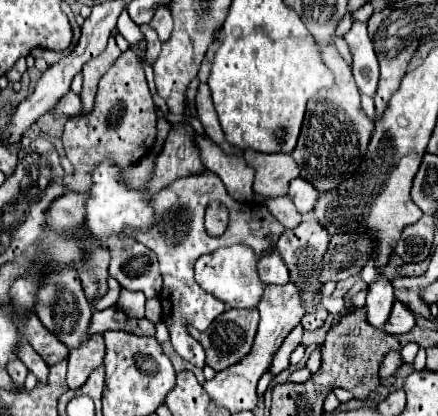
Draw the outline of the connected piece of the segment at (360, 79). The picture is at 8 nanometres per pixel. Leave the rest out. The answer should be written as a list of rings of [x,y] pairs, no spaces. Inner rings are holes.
[[[353,23],[351,31],[345,35],[345,41],[353,53],[353,77],[361,95],[375,97],[379,83],[379,63],[373,51],[373,43],[367,35],[367,25]]]

